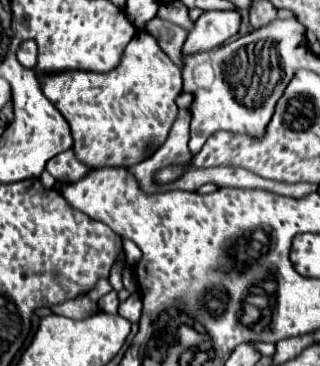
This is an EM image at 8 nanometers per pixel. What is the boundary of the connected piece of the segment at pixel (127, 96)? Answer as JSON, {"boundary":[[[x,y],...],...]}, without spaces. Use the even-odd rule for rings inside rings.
{"boundary":[[[138,33],[124,55],[108,73],[94,71],[62,71],[62,73],[38,73],[42,83],[42,93],[60,109],[60,113],[70,123],[74,135],[74,153],[88,167],[128,167],[140,163],[152,155],[152,147],[160,147],[176,119],[178,107],[176,97],[182,93],[182,73],[176,63],[158,47],[150,33]]]}

